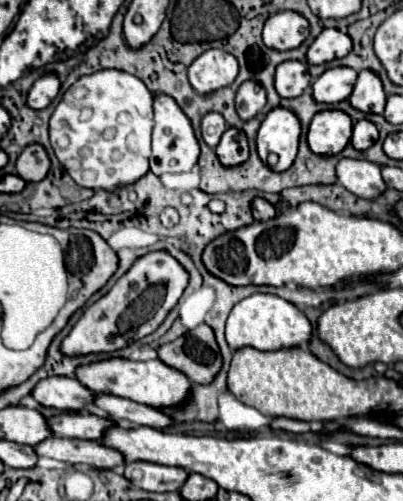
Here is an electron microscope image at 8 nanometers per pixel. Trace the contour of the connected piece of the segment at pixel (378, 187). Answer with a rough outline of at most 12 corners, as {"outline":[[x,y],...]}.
{"outline":[[340,160],[338,184],[364,200],[386,192],[380,166]]}

